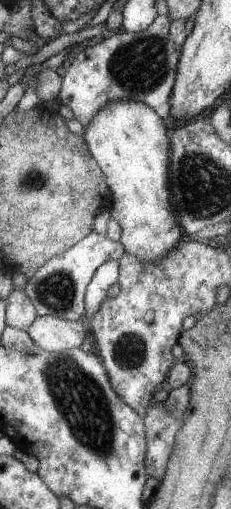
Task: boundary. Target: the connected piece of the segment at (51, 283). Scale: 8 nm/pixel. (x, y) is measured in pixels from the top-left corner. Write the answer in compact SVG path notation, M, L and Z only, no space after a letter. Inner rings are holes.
M91 231L68 250L44 262L32 277L25 281L23 292L32 302L38 316L52 316L70 321L80 320L85 311L85 291L94 273L106 260L117 260L124 253L125 250L119 241Z

